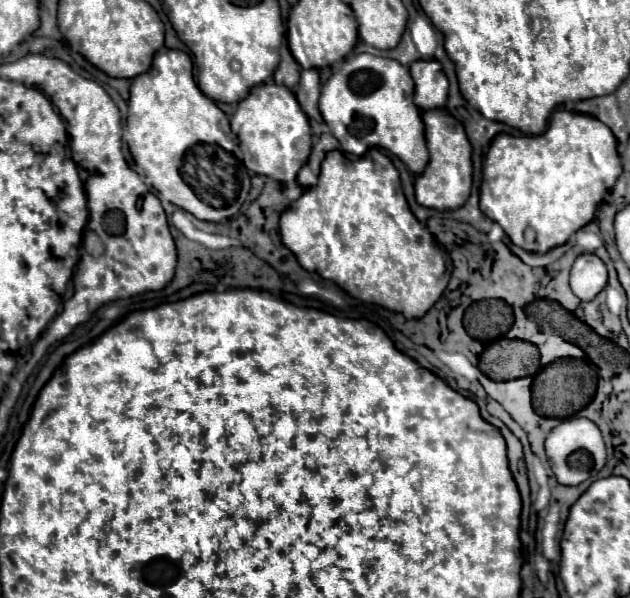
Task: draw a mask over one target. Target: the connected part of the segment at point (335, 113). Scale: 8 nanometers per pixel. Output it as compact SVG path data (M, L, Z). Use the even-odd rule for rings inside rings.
M370 53L350 55L338 63L332 77L320 93L320 113L330 133L340 141L342 149L354 155L364 155L372 147L380 147L396 155L414 175L424 171L428 149L424 145L422 113L414 101L414 81L408 67L396 59Z

